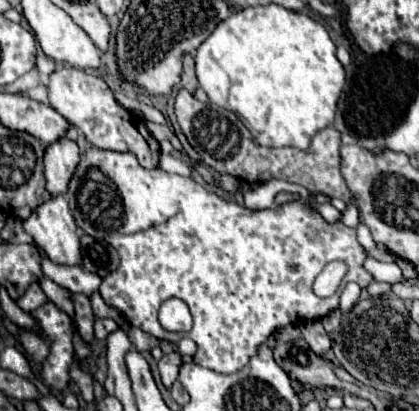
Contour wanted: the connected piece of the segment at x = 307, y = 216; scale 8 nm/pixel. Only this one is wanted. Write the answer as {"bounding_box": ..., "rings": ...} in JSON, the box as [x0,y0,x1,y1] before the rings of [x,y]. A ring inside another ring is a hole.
{"bounding_box":[66,147,372,373],"rings":[[[90,147],[76,167],[66,199],[78,227],[92,237],[96,237],[96,231],[102,231],[102,237],[120,255],[120,267],[100,285],[104,303],[124,313],[134,327],[154,335],[156,339],[178,343],[182,337],[190,337],[198,345],[194,361],[220,373],[232,373],[244,367],[248,357],[256,355],[258,345],[266,343],[278,327],[326,317],[338,307],[340,293],[346,283],[356,281],[360,287],[368,287],[372,281],[372,275],[362,267],[366,251],[358,243],[356,231],[346,227],[342,221],[326,223],[318,213],[306,209],[302,201],[292,201],[264,211],[250,211],[216,193],[208,193],[190,177],[172,175],[158,167],[144,169],[132,153]],[[338,259],[348,265],[348,273],[340,289],[330,297],[318,297],[312,291],[314,279],[326,263]],[[170,297],[178,297],[188,303],[194,317],[194,327],[188,333],[168,333],[158,323],[158,309]]]}

